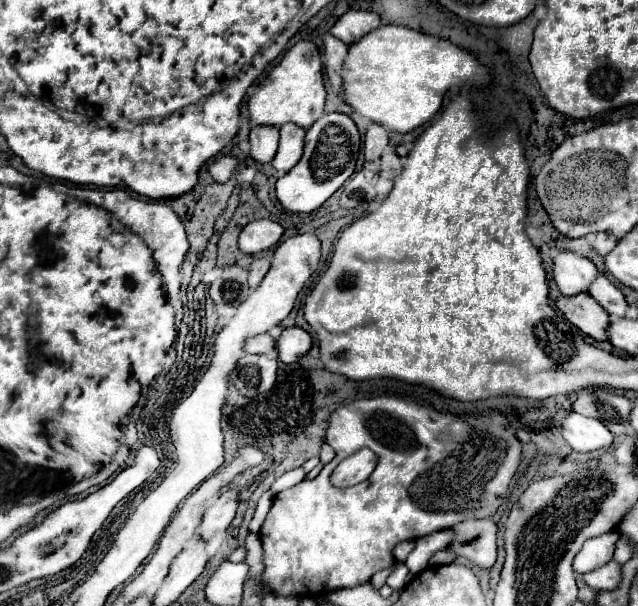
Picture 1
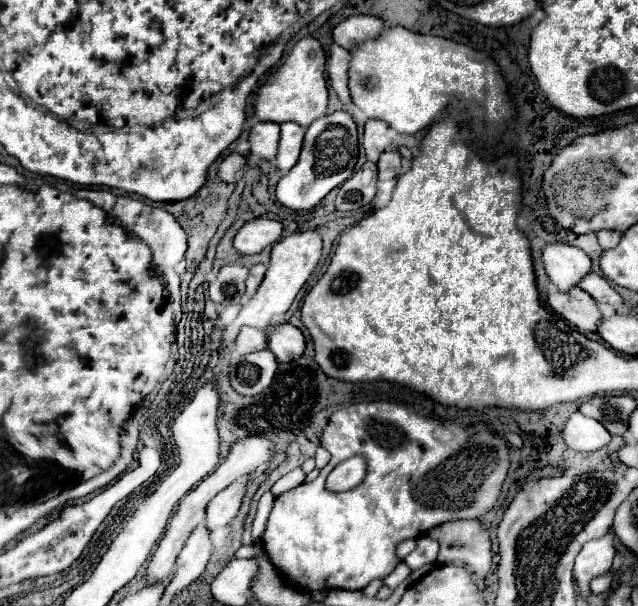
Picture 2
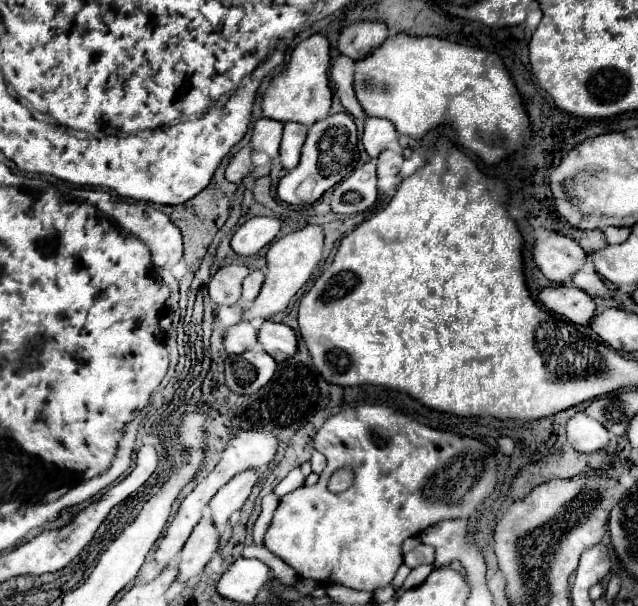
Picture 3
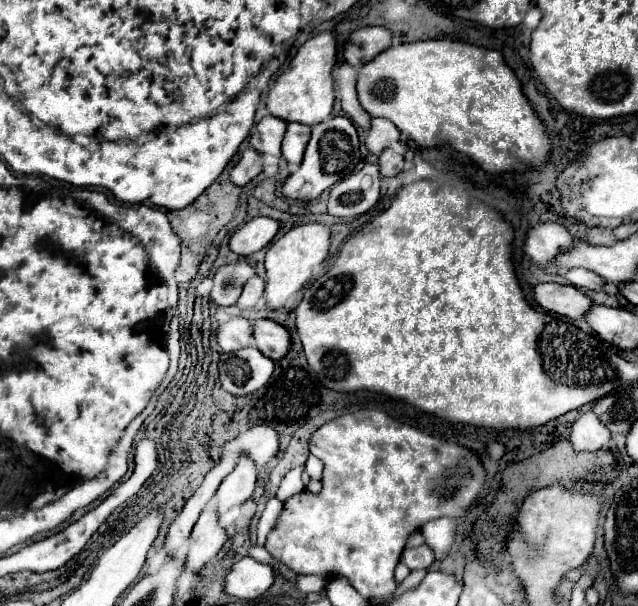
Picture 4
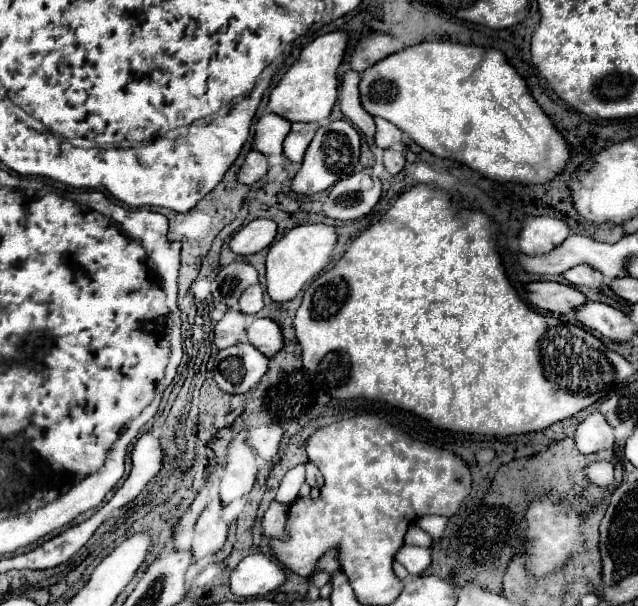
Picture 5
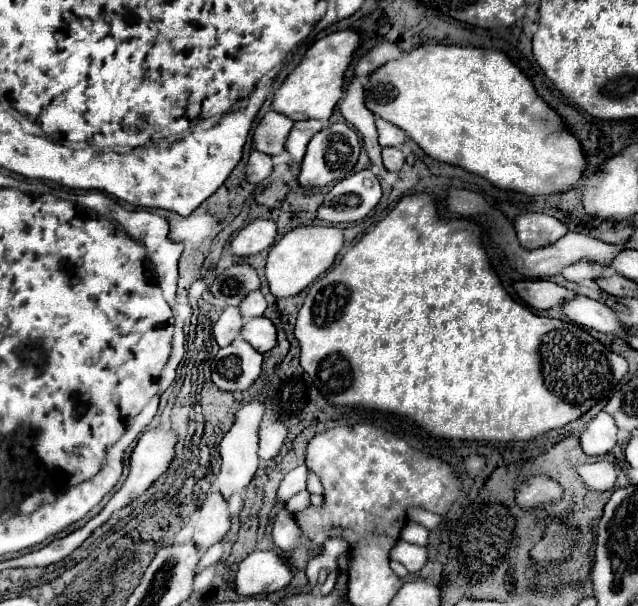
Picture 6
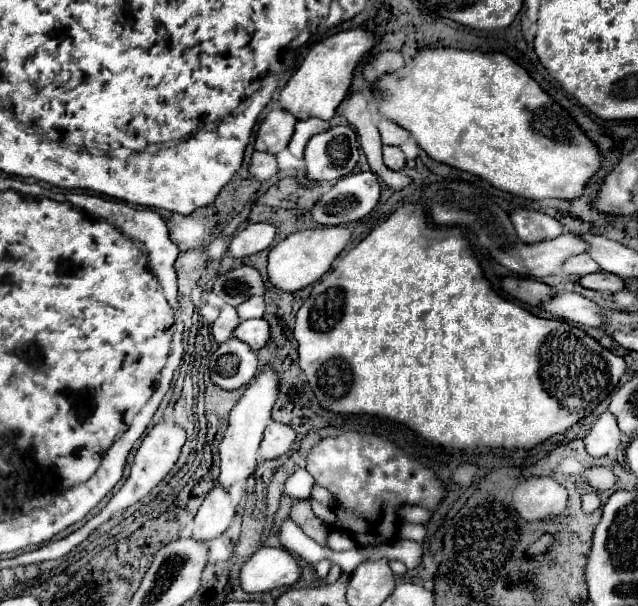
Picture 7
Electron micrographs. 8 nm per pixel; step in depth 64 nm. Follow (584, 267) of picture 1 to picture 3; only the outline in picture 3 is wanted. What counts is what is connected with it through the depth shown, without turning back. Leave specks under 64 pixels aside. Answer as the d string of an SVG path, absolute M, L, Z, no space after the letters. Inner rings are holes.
M548 232L546 238L534 244L534 260L542 274L554 284L566 284L576 270L586 266L586 252L574 242L556 232Z

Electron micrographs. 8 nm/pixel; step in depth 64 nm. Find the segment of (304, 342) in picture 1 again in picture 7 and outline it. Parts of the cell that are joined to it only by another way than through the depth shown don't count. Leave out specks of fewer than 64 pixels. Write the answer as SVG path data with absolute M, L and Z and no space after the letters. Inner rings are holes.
M254 318L254 320L246 320L242 322L236 332L234 332L236 338L240 338L242 342L250 344L252 350L260 350L268 344L270 340L270 326L264 318Z

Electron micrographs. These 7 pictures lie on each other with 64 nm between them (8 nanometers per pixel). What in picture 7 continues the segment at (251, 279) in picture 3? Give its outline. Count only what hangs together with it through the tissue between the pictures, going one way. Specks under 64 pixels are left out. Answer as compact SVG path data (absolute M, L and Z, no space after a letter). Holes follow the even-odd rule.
M252 296L244 304L240 304L236 310L238 310L240 320L250 320L250 318L262 318L264 316L264 306L266 304L264 304L262 296Z

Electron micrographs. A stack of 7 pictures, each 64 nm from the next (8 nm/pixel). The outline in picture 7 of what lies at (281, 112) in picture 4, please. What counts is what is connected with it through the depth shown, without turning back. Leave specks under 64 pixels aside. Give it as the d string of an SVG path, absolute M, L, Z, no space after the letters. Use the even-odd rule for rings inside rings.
M352 28L344 30L338 34L332 34L324 40L320 40L304 58L300 68L292 74L288 84L280 90L278 104L280 108L288 110L292 116L298 120L304 118L322 118L322 120L332 120L338 104L346 98L350 84L352 84L352 72L356 64L362 60L364 54L372 50L378 38L374 38L372 32L366 32L362 28Z

